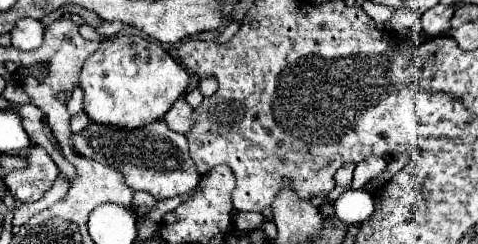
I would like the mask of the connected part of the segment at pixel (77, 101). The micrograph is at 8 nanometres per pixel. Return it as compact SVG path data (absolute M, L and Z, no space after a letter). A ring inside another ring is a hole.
M79 87L73 89L73 93L67 101L67 109L71 115L77 115L83 111L83 91Z

